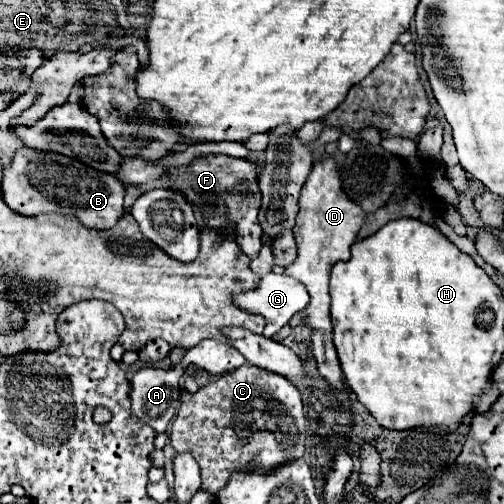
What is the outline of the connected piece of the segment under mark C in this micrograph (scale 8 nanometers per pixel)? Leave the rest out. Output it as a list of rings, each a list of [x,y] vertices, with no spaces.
[[[245,362],[243,366],[223,374],[215,382],[209,382],[207,386],[199,388],[195,394],[189,394],[185,390],[181,392],[181,408],[171,428],[171,444],[175,452],[193,452],[201,468],[205,490],[209,490],[215,496],[215,492],[219,492],[219,488],[225,486],[225,480],[229,480],[231,472],[237,468],[261,466],[269,470],[281,462],[303,458],[307,426],[303,414],[305,410],[301,394],[285,376]]]

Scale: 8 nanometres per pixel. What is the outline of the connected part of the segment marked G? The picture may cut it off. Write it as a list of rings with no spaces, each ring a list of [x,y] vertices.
[[[269,272],[267,276],[263,276],[257,284],[255,290],[249,290],[249,292],[241,292],[241,294],[233,294],[231,302],[241,308],[241,310],[249,310],[249,312],[255,312],[259,316],[265,318],[265,330],[263,330],[263,336],[271,338],[275,332],[279,332],[295,312],[301,312],[307,304],[309,304],[309,294],[305,290],[305,286],[285,274],[273,274]]]

